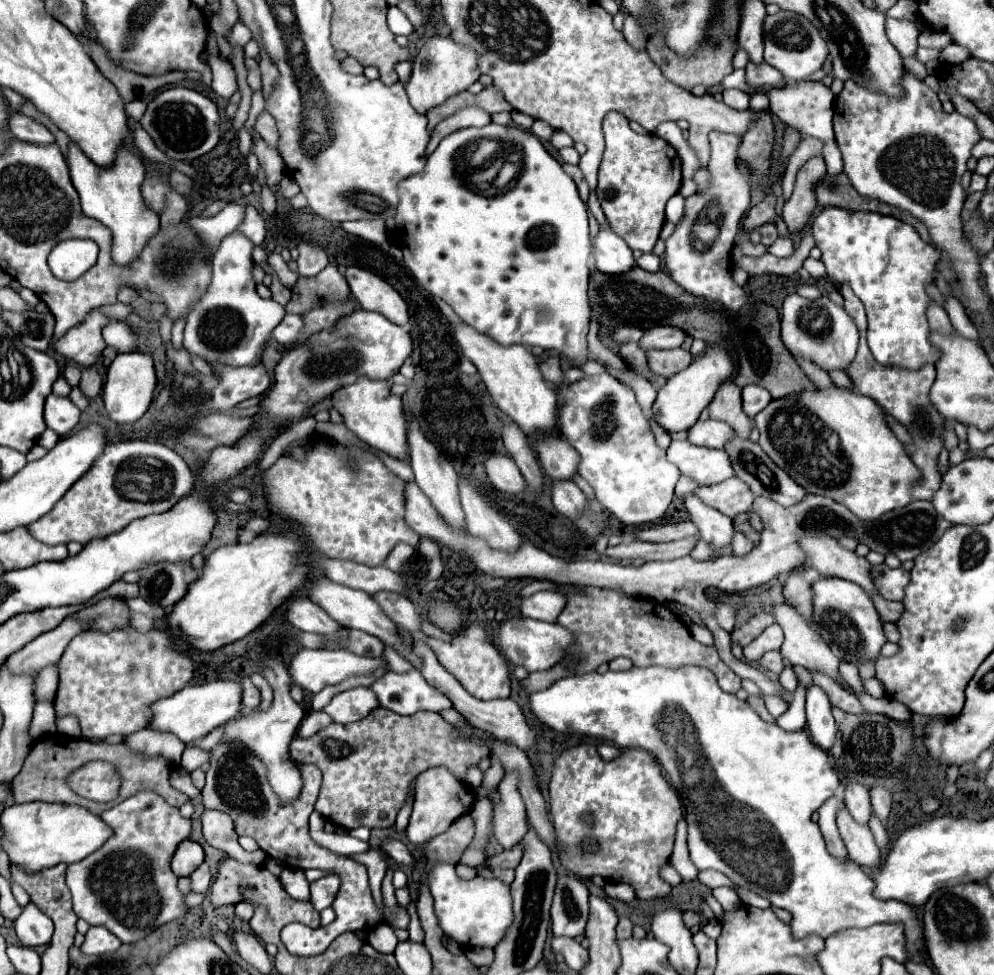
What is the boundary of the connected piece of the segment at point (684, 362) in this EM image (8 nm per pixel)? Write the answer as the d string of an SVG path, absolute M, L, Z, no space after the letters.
M684 348L652 350L652 352L646 352L646 358L648 358L648 366L652 368L652 372L660 374L664 378L678 374L680 370L684 370L692 362L690 352L684 350Z

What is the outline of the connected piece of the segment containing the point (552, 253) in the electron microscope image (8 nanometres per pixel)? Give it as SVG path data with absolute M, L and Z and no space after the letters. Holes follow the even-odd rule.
M488 124L484 128L462 128L456 130L452 134L448 134L440 146L434 150L434 154L428 156L426 168L420 176L408 176L406 180L400 182L400 204L396 210L396 234L398 244L404 252L404 262L406 266L412 270L412 274L416 276L416 280L426 286L428 290L432 290L436 296L440 296L446 304L450 304L454 308L454 312L472 328L476 328L480 334L490 336L492 340L496 340L498 344L524 344L524 346L540 346L544 350L554 348L562 354L566 354L568 358L576 358L578 362L586 362L586 334L588 334L588 320L590 320L590 300L588 300L588 258L590 258L590 238L588 238L588 210L586 204L580 200L578 190L574 180L562 170L560 162L554 160L546 148L540 144L540 140L530 132L530 130L522 130L522 128L514 128L514 126L498 126L498 124ZM478 140L498 140L498 142L508 142L508 144L518 144L516 148L520 150L520 164L516 170L516 176L512 178L510 184L506 184L504 188L498 186L490 186L486 184L482 188L482 184L474 182L474 174L468 172L466 162L462 162L462 152L468 144L474 144ZM540 308L548 310L546 318L540 318Z

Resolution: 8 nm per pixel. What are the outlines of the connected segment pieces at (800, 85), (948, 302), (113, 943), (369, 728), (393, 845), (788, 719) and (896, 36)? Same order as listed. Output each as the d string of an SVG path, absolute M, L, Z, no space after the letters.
M810 80L797 82L782 89L765 91L770 101L770 112L776 114L784 124L794 124L802 136L814 136L824 142L822 156L828 166L828 174L836 174L842 170L842 156L834 138L832 128L832 114L834 114L834 94L824 82L810 82Z
M942 296L942 298L944 298L944 310L948 312L948 316L950 316L950 320L952 320L952 326L954 326L962 336L966 336L966 338L970 338L970 340L978 340L978 332L976 332L976 328L970 324L970 320L968 320L962 304L960 304L954 296Z
M92 926L86 932L86 940L82 944L82 952L84 954L108 954L120 948L120 940L108 932L104 926Z
M374 708L360 722L330 724L328 728L316 732L312 738L306 738L302 744L290 744L290 756L296 762L314 764L322 772L322 786L314 810L338 828L352 830L358 826L390 828L396 820L398 810L406 804L406 798L410 798L410 786L420 772L426 772L434 766L444 766L460 782L464 782L468 768L488 758L490 752L480 742L458 738L458 732L436 712L416 712L412 716L400 716L386 708Z
M384 840L384 842L382 842L382 848L384 848L392 858L394 858L396 864L410 866L410 868L416 864L416 860L412 858L410 850L408 850L406 844L402 844L400 840Z
M800 684L794 692L792 692L792 702L788 706L788 710L776 720L778 726L782 726L784 730L804 730L806 726L806 712L804 712L804 696L806 696L806 688Z
M886 18L886 34L888 34L890 42L896 46L896 50L900 50L900 54L904 56L904 66L910 66L912 74L926 78L924 64L914 58L914 52L918 48L916 40L918 40L918 34L920 34L916 22Z

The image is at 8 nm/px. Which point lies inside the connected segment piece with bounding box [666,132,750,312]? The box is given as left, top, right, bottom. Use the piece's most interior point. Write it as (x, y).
(698, 253)

